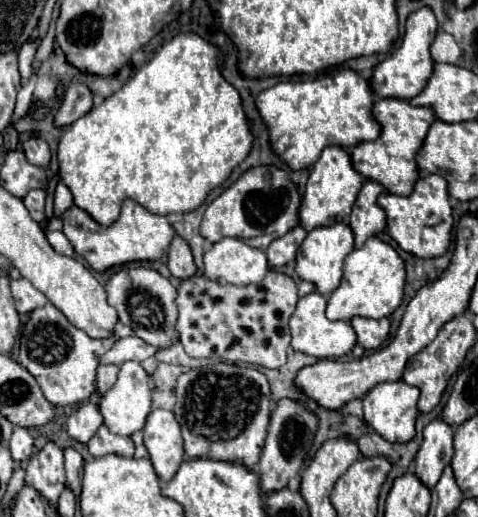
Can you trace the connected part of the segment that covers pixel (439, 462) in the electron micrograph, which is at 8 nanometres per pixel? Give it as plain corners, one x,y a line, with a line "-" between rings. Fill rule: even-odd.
443,419
431,421
423,429
423,443
415,457
415,477
427,489
433,489
443,469
451,463
453,451
453,427
443,423

